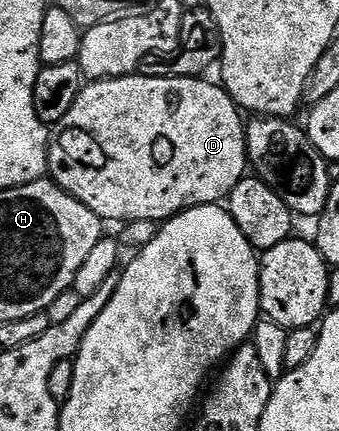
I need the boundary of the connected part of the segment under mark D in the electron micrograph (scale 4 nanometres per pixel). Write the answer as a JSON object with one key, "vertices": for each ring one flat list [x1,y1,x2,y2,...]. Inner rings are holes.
{"vertices":[[120,76,114,80,95,80,86,83,81,89,79,98,75,98,75,106,67,110,65,117,58,124,52,125,49,138,48,175,53,183,59,185,65,192,70,192,76,200,83,202,87,210,101,217,102,221,121,220,155,220,164,222,172,216,185,212,188,208,198,208,201,204,215,204,224,201,234,186,243,179,247,172,247,157,245,155,245,126,242,109,238,108,229,93,220,83,212,84,209,78,195,76]]}

